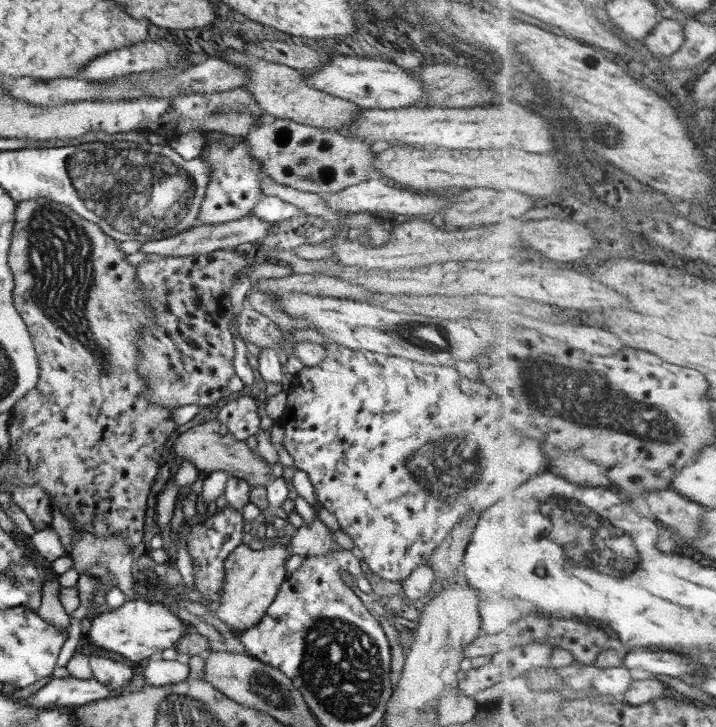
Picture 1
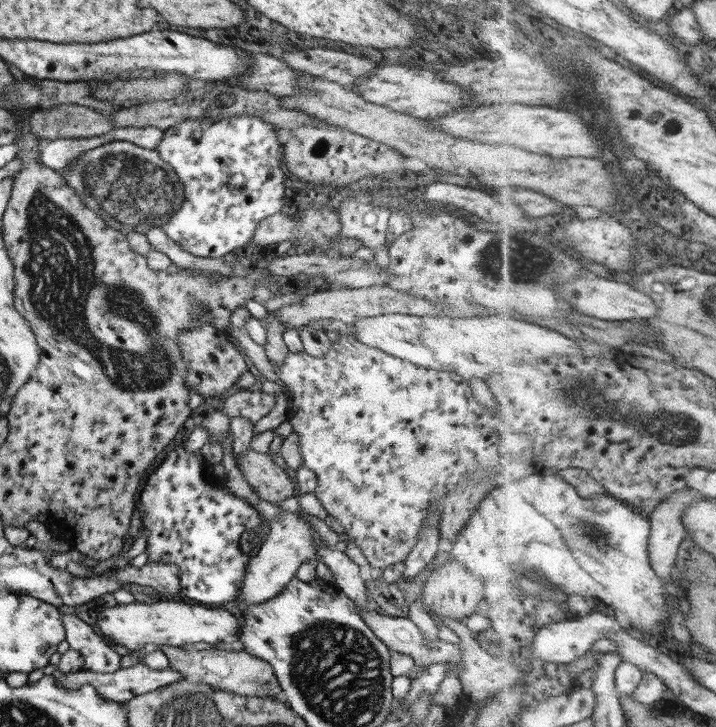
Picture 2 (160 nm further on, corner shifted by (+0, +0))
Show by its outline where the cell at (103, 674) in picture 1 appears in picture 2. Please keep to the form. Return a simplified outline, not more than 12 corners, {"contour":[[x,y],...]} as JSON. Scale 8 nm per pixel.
{"contour":[[59,613],[68,647],[84,670],[120,669],[111,644],[75,613]]}

